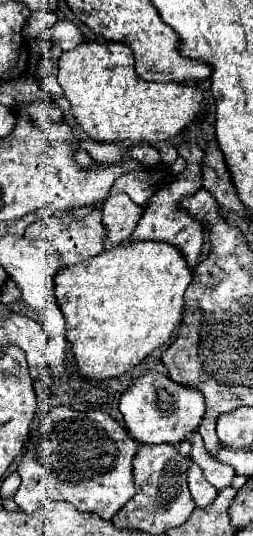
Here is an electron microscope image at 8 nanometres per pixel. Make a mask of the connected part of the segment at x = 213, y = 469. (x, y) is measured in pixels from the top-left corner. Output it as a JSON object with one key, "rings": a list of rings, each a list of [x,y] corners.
{"rings":[[[195,431],[195,435],[191,437],[191,459],[201,467],[201,471],[205,473],[205,479],[217,487],[229,487],[235,471],[231,465],[219,465],[219,461],[207,453],[201,435]]]}

